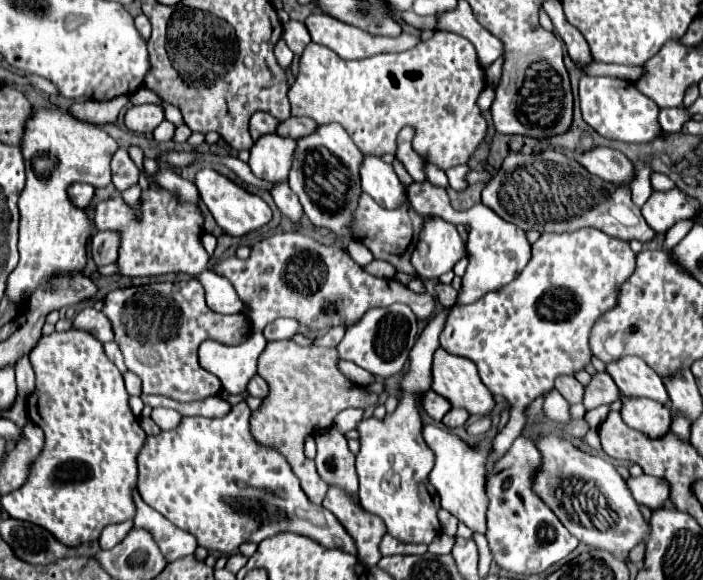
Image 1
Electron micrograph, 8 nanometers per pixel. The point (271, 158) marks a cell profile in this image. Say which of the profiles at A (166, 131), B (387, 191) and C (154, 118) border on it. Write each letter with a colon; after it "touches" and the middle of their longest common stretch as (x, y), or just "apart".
A: apart
B: apart
C: apart

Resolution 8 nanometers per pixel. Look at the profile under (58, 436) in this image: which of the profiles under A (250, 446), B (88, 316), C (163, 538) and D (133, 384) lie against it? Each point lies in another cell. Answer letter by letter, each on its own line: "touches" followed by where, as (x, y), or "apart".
A: touches (137, 461)
B: touches (89, 333)
C: touches (134, 504)
D: touches (124, 385)

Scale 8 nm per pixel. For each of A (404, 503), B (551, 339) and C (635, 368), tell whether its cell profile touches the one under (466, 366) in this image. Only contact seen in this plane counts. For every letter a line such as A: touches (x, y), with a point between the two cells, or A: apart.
A: touches (431, 367)
B: touches (474, 363)
C: apart

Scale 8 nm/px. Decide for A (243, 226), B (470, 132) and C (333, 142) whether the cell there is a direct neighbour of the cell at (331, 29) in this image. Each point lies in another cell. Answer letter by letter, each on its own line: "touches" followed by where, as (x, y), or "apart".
A: apart
B: touches (363, 57)
C: apart

